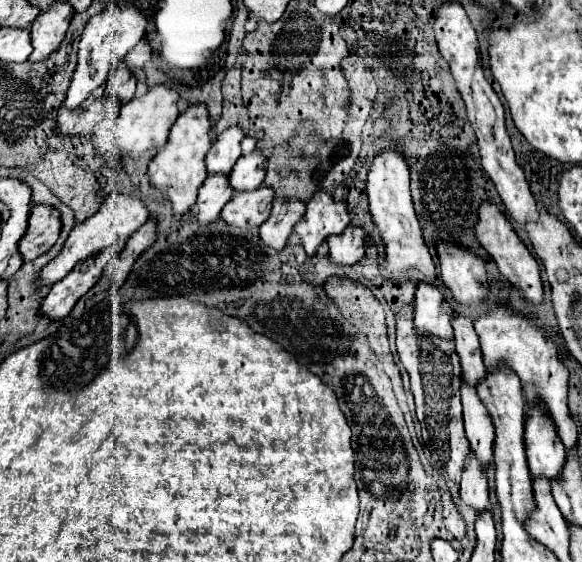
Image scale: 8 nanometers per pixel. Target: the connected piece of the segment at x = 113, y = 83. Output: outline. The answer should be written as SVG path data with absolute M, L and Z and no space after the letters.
M117 61L113 71L109 73L105 97L117 97L121 103L127 103L135 97L135 83L137 81L129 67L123 61Z

